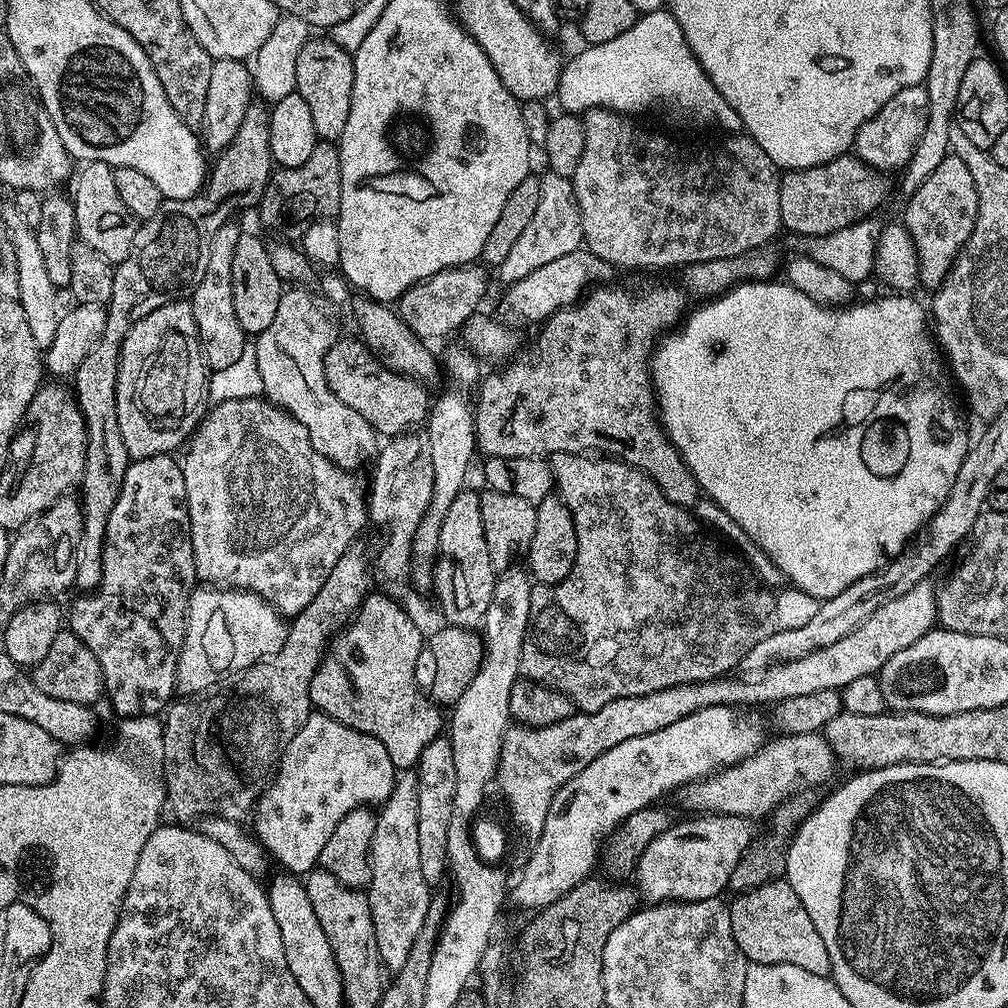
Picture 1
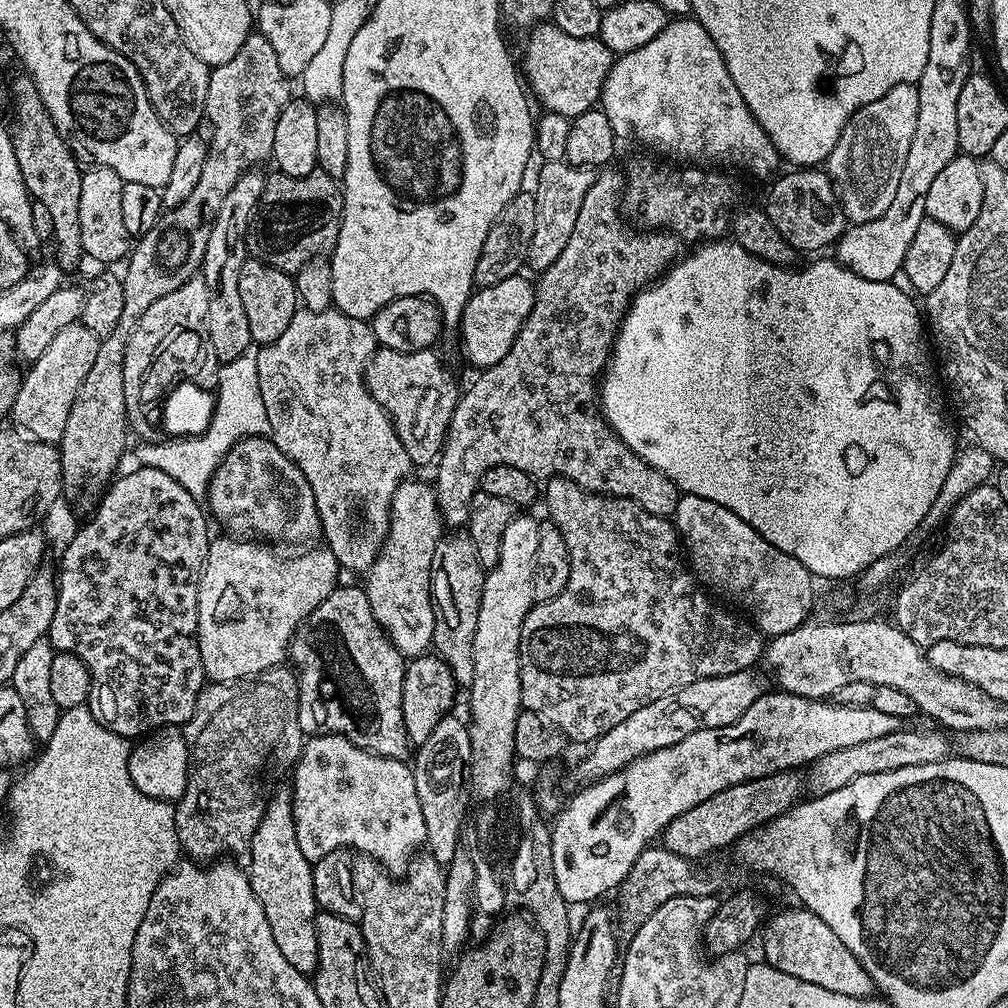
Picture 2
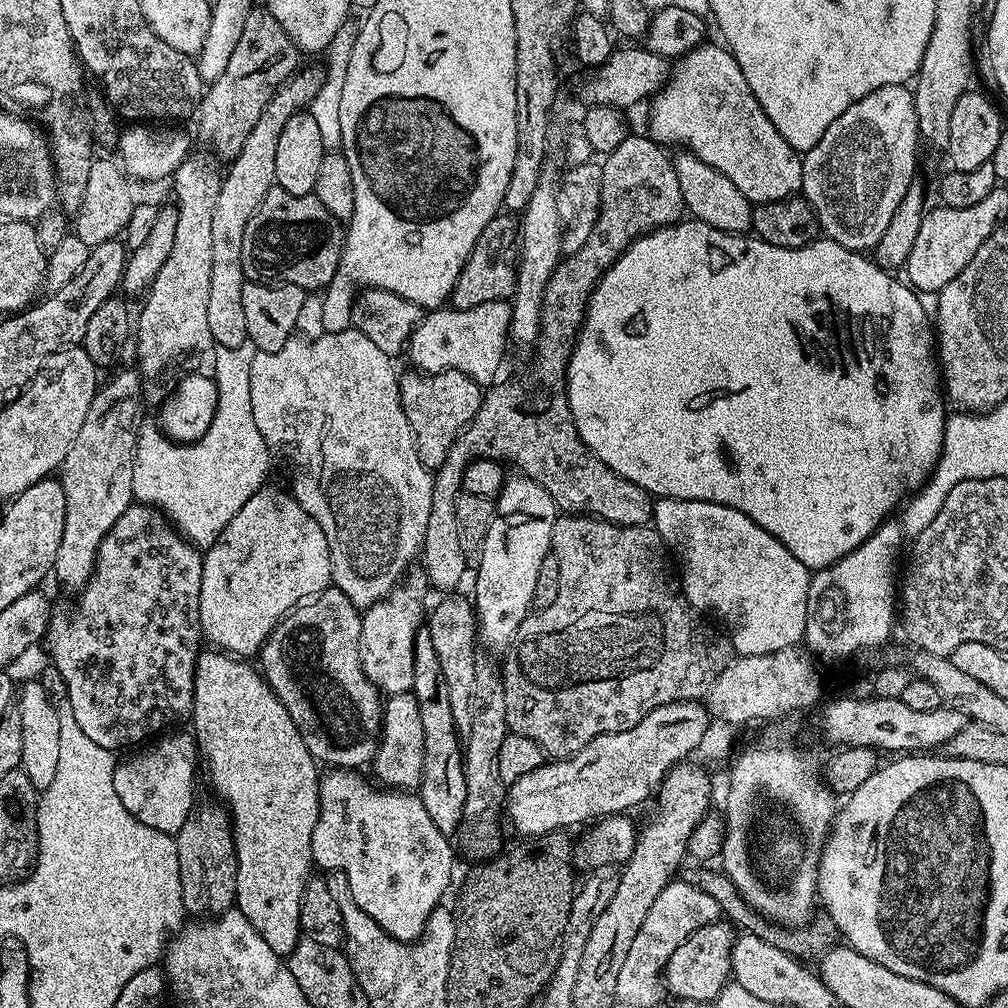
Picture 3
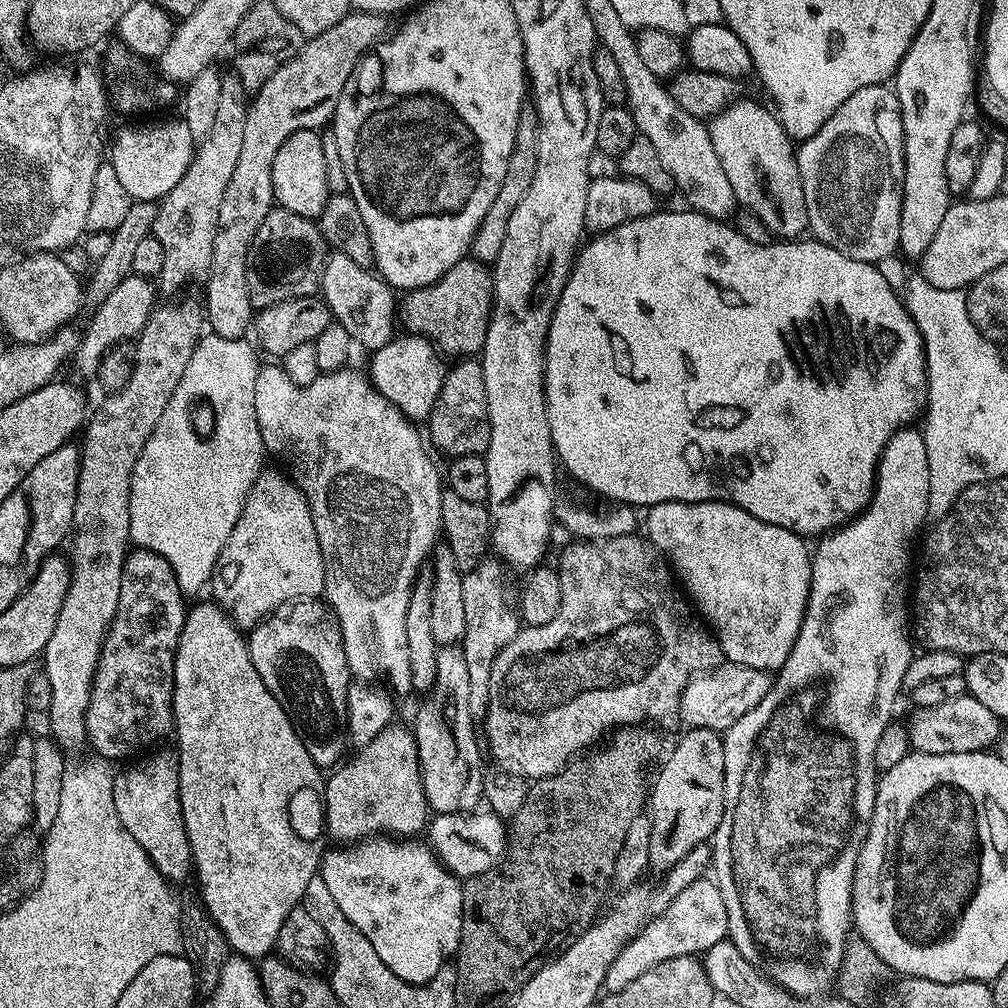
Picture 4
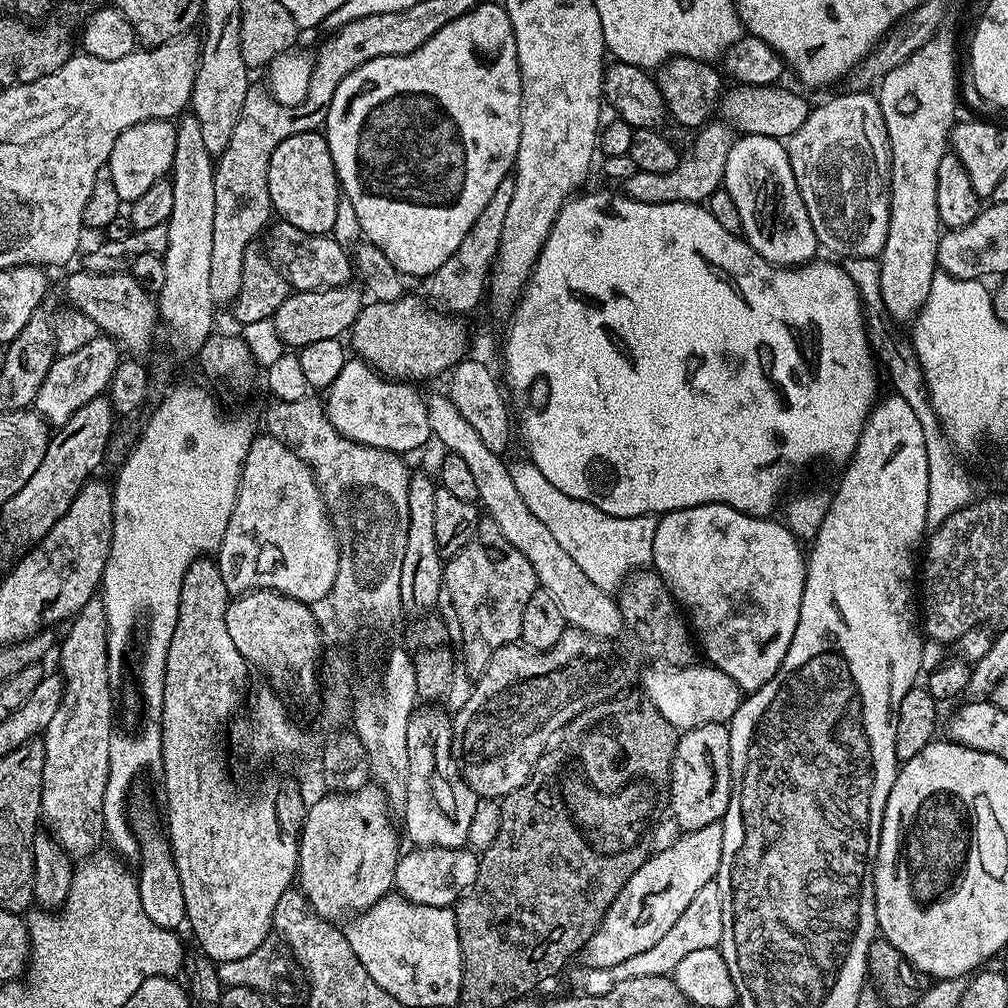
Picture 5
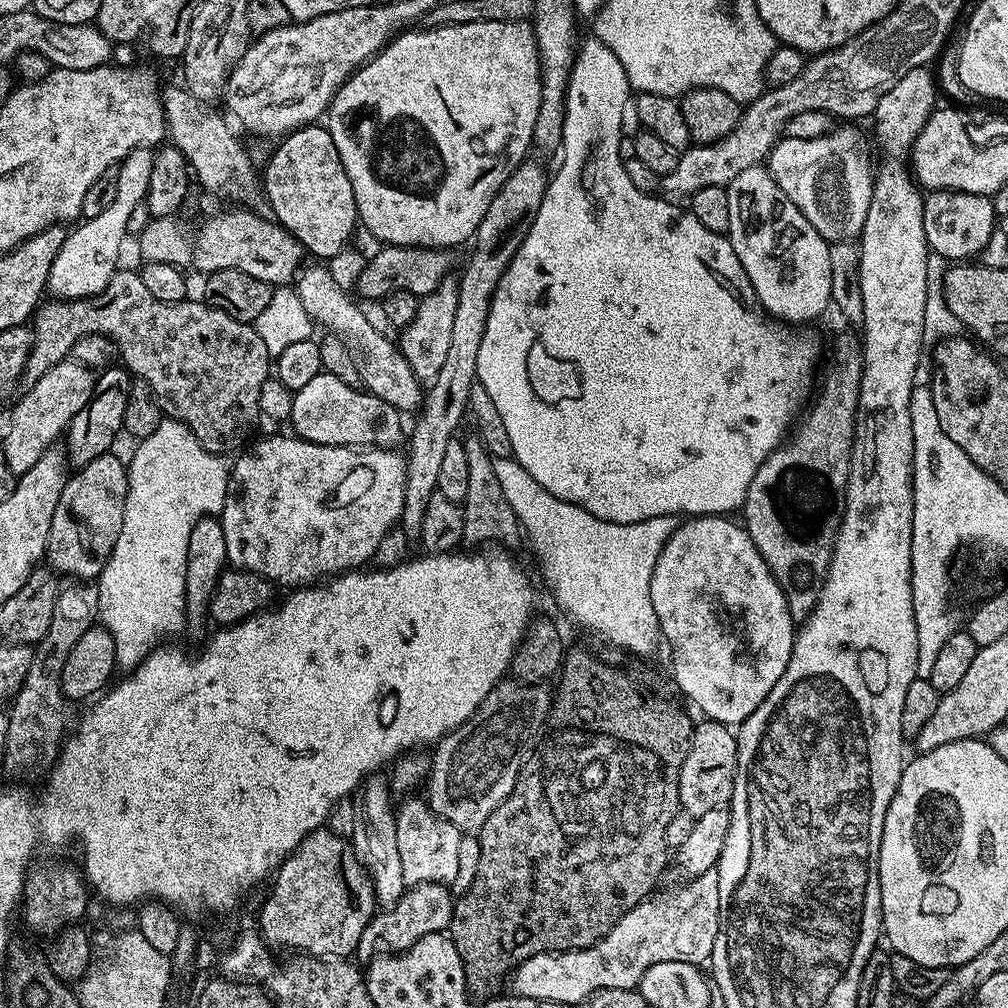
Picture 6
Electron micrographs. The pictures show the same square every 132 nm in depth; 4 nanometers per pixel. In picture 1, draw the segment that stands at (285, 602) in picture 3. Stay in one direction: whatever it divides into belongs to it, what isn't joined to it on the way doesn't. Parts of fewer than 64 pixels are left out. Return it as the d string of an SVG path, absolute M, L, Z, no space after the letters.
M197 586L192 590L188 603L188 625L184 631L184 645L180 647L176 686L184 694L200 694L215 684L220 684L231 672L244 673L252 665L273 656L282 650L282 642L286 642L288 624L272 605L253 592L233 590L220 586Z

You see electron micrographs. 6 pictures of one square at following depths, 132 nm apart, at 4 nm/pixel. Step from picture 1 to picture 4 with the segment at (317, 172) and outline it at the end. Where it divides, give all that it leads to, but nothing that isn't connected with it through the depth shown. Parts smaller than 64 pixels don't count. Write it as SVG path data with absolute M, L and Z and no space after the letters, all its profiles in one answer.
M274 206L262 218L262 226L258 226L258 234L254 234L254 242L250 242L250 250L246 258L246 286L250 290L250 302L253 309L274 306L278 302L286 302L303 296L315 296L320 291L320 279L324 273L324 264L330 255L328 244L319 223L310 218L302 218L302 214L294 214L285 208Z

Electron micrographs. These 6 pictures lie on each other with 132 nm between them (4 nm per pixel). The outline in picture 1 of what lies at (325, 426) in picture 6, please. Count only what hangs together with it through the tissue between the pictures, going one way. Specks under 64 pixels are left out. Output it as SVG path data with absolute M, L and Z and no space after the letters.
M577 250L570 254L562 254L562 258L541 266L534 270L534 274L526 274L526 278L503 289L504 297L500 300L499 319L509 326L536 323L539 325L560 308L576 303L597 282L611 281L612 272L614 273L613 265L607 264L590 251Z

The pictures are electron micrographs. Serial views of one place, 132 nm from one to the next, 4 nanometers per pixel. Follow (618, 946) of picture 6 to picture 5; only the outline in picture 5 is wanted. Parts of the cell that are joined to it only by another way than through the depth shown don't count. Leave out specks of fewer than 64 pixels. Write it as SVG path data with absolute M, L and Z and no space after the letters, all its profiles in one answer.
M715 882L702 886L698 894L694 894L694 902L686 906L682 918L670 926L670 931L650 950L642 950L642 954L634 954L634 958L626 958L613 968L588 968L584 976L583 991L587 995L606 994L618 982L626 982L626 978L646 978L647 976L667 976L672 974L682 958L694 950L715 948L722 938L722 894Z

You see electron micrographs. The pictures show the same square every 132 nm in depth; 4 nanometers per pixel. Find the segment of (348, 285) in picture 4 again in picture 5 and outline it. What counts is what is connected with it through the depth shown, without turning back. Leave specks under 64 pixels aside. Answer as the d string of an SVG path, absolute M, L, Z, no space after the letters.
M276 222L267 229L263 240L262 248L268 259L280 269L280 273L297 292L316 292L320 288L343 288L351 281L348 279L353 279L353 261L344 245L331 235L310 234L306 230L298 230L298 226Z

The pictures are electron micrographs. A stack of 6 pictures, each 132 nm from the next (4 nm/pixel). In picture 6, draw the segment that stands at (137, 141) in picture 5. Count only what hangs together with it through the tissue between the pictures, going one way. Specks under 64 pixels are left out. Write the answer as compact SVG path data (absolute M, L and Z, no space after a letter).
M127 159L118 165L118 194L114 203L107 210L102 210L98 218L77 223L69 231L62 250L58 250L58 258L54 258L50 266L47 291L53 292L53 297L62 300L86 299L98 294L111 282L118 269L116 259L120 256L120 247L128 236L126 222L130 222L130 210L142 202L142 176L132 172L132 163L131 159Z

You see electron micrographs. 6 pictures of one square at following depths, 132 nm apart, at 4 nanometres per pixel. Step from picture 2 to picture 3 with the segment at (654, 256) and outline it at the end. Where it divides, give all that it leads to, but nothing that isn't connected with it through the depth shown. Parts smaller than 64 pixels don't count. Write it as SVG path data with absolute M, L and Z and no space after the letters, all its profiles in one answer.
M629 134L625 141L602 160L602 190L600 191L600 214L596 219L594 230L590 230L590 238L582 242L582 250L572 256L564 256L557 264L554 274L550 274L550 282L546 282L546 290L542 298L542 314L540 315L540 333L534 345L536 353L528 364L528 369L520 376L520 388L507 388L503 382L497 382L483 393L480 409L467 428L461 432L458 439L450 446L450 454L446 454L446 462L435 469L432 478L432 501L430 502L430 519L426 521L426 534L422 549L422 569L428 576L429 585L436 588L440 594L448 594L464 580L464 571L468 568L469 553L464 551L464 543L460 541L456 503L462 491L462 474L464 467L474 459L498 460L509 465L517 464L523 475L529 476L538 486L542 486L554 498L557 509L564 514L583 514L596 516L599 520L608 520L612 524L644 526L652 520L654 507L653 497L642 486L634 486L626 478L614 474L610 466L606 466L582 442L576 424L572 421L572 411L568 405L568 360L572 357L572 347L576 345L576 336L584 324L584 312L588 308L588 297L591 296L596 283L604 275L614 261L631 246L632 241L639 236L648 236L659 228L667 228L679 224L685 219L686 209L682 190L678 182L678 174L672 165L672 156L651 136Z

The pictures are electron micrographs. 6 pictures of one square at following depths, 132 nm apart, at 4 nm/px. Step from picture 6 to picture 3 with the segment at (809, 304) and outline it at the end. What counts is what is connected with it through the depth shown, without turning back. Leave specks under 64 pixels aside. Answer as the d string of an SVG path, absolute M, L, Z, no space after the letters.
M704 42L675 61L668 83L651 97L647 135L661 146L680 144L676 146L693 152L702 158L702 162L706 162L706 166L714 166L714 170L726 174L726 178L730 178L730 182L742 190L753 206L787 200L802 189L804 161L801 153L791 148L782 134L778 134L774 122L766 118L758 98L754 98L750 82L746 82L746 74L742 74L736 59L727 47L717 44Z

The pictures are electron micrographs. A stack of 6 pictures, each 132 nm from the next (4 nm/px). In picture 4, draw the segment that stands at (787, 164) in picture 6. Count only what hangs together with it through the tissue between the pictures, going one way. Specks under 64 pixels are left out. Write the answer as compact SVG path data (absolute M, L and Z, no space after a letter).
M875 84L850 94L850 98L846 98L846 102L842 102L842 106L838 106L838 110L826 118L817 133L795 149L795 153L802 190L806 194L808 227L815 239L846 254L846 258L867 264L876 264L899 249L898 230L902 222L904 185L904 131L898 98L891 87Z

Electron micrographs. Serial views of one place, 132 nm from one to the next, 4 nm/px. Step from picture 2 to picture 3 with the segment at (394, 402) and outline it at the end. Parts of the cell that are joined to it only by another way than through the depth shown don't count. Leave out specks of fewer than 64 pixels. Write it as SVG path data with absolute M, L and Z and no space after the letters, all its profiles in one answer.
M415 370L399 377L400 401L406 410L406 418L412 427L416 439L418 458L422 458L422 466L435 470L446 462L446 454L450 454L450 446L461 432L467 428L478 410L482 399L481 385L458 370L421 374Z

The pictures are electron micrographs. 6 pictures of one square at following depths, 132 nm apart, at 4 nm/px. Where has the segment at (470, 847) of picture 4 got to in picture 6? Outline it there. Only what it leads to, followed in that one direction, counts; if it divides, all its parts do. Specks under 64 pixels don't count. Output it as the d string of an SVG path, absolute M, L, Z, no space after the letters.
M413 884L398 898L398 902L383 910L377 911L366 930L362 930L362 938L358 942L354 956L357 961L368 962L385 949L389 953L405 952L418 938L426 938L426 934L444 932L452 923L454 897L442 884Z

